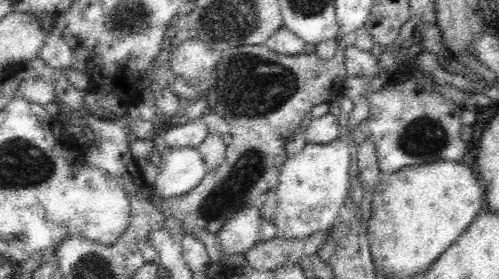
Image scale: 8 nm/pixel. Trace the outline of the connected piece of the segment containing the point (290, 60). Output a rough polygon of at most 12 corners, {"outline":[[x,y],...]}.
{"outline":[[347,43],[319,60],[265,44],[223,51],[221,165],[157,210],[217,234],[257,207],[273,222],[288,140],[344,92]]}

